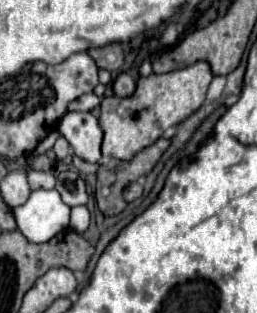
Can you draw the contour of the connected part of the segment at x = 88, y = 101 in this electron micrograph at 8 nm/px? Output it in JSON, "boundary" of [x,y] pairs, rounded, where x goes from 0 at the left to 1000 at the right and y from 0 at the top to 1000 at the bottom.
{"boundary":[[[342,297],[342,304],[319,304],[319,310],[304,310],[296,323],[280,323],[280,329],[265,335],[265,355],[358,355],[381,329],[389,329],[389,310]]]}

